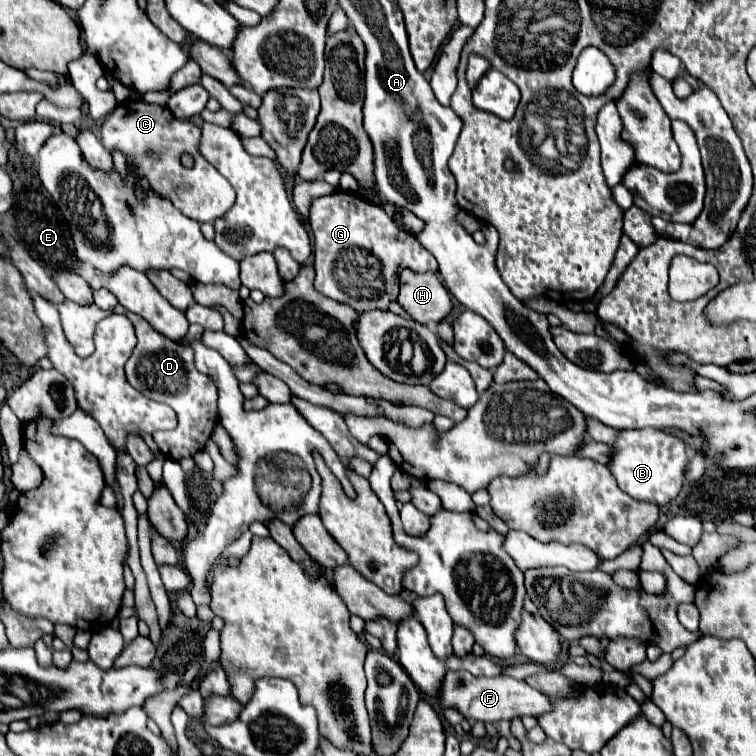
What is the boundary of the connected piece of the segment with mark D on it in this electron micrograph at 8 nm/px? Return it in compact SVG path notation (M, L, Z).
M117 304L111 312L125 314L133 324L137 324L137 346L125 366L129 384L137 388L141 394L145 394L147 398L169 404L179 418L179 424L175 430L153 434L155 444L167 458L173 458L173 460L195 456L195 452L205 448L205 442L209 440L213 426L219 420L217 418L217 400L219 400L217 384L207 374L201 374L195 368L195 360L193 360L195 352L191 346L183 346L183 344L177 344L175 340L165 338L147 320L125 310L121 304Z

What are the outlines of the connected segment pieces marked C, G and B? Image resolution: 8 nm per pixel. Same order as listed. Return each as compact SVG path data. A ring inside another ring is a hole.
M145 100L121 102L101 126L101 142L107 150L119 148L125 156L131 156L141 174L149 178L149 184L165 198L173 202L177 210L197 222L215 222L235 202L229 180L209 164L199 152L201 128L189 120L177 120L169 114L167 106L147 104ZM189 152L195 158L195 166L189 170L181 164L181 154Z
M337 190L329 196L317 198L311 204L311 232L313 232L313 264L315 264L315 288L331 300L351 306L353 310L369 312L369 310L389 310L391 302L397 302L399 296L399 274L401 270L417 270L417 272L439 272L437 260L429 250L425 250L417 240L403 232L387 212L375 204L363 200L357 192Z
M655 428L623 430L613 448L615 456L613 462L609 462L609 466L621 490L631 494L633 498L651 500L663 506L681 492L685 482L685 472L689 466L689 456L685 444L679 438Z

